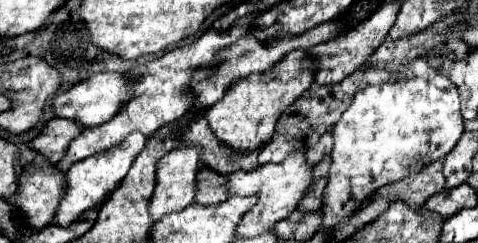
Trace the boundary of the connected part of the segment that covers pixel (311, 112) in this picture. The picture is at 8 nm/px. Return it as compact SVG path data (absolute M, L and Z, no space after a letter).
M368 67L364 71L352 73L350 77L346 77L340 83L334 83L334 85L312 83L310 89L300 99L296 99L292 105L288 105L284 109L284 113L280 115L274 137L264 145L264 149L262 149L260 157L258 157L260 165L264 165L264 163L280 163L286 157L286 153L308 149L310 145L314 145L318 141L318 137L324 131L328 131L340 119L340 113L348 107L348 103L352 101L354 93L358 89L364 89L368 85L376 85L376 83L382 83L382 81L390 81L392 77L394 77L394 73L388 73L386 69Z

